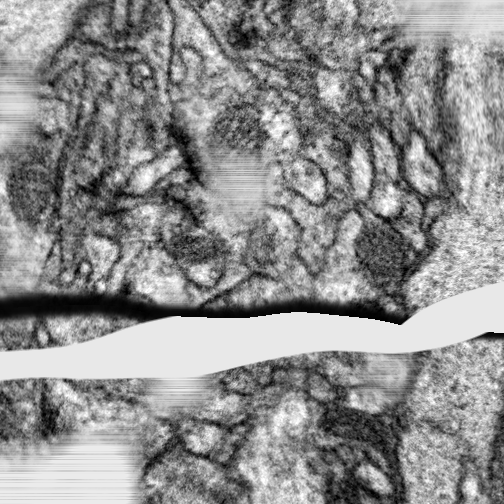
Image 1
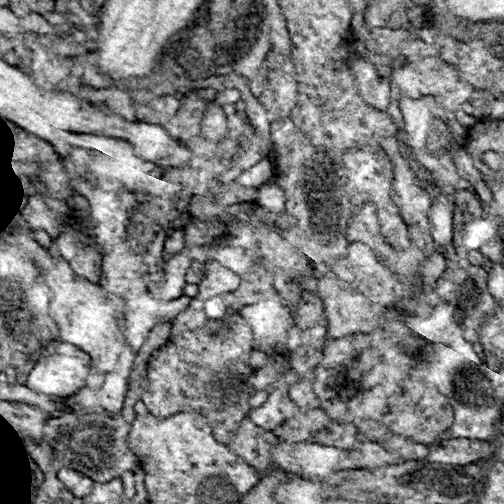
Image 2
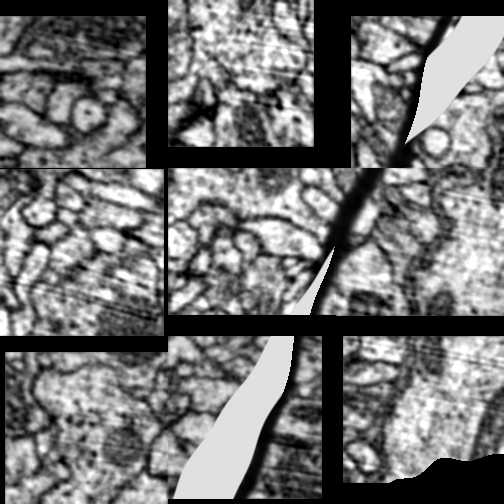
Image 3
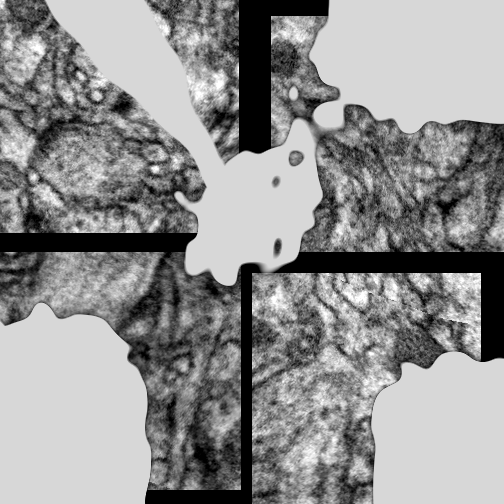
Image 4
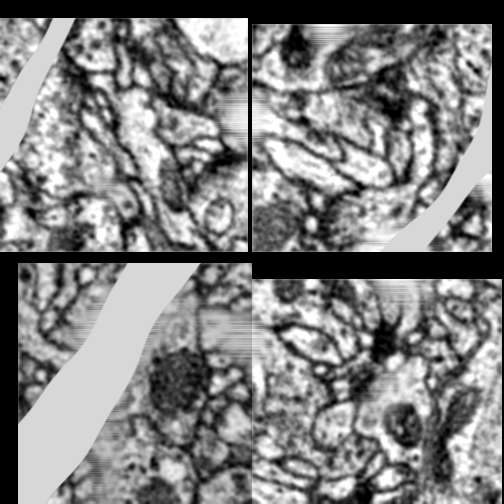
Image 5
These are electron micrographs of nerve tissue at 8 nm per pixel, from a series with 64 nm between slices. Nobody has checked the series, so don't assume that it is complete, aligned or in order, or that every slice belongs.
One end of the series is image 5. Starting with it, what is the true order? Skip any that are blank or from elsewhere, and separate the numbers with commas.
5, 3, 2, 1, 4

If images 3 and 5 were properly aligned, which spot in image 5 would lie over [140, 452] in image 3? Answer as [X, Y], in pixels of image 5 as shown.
[177, 503]

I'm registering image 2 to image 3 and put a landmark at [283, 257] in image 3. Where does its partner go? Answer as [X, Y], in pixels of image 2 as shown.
[365, 333]

